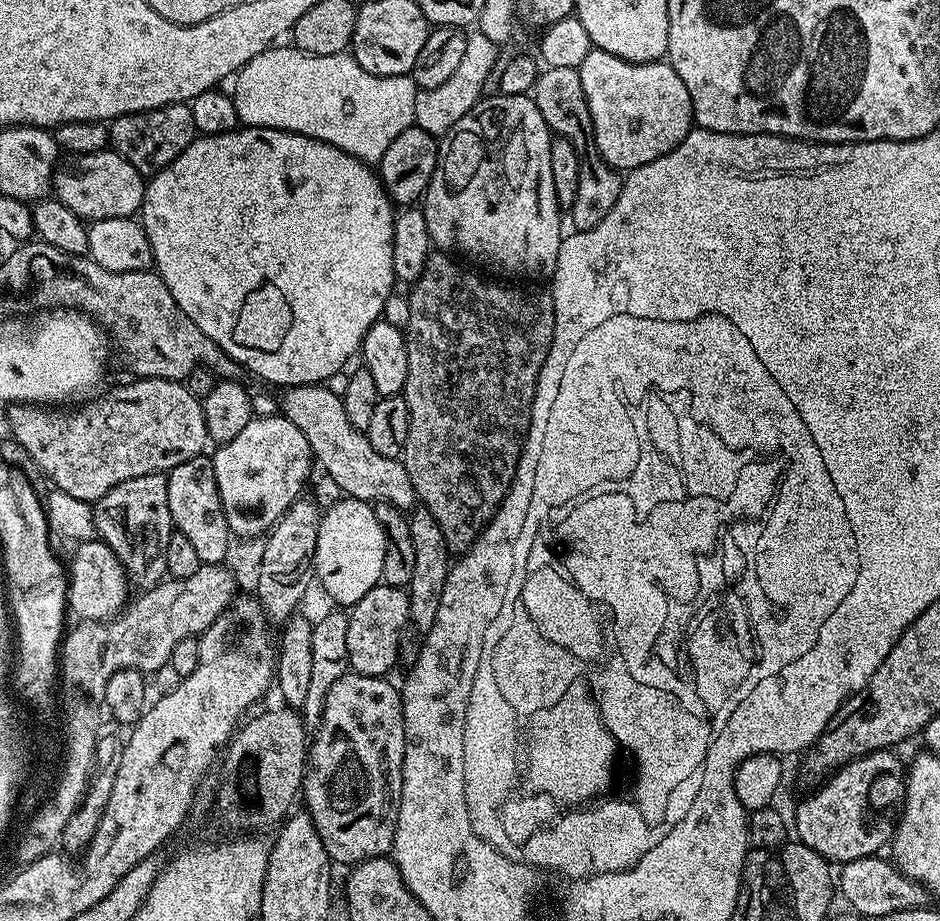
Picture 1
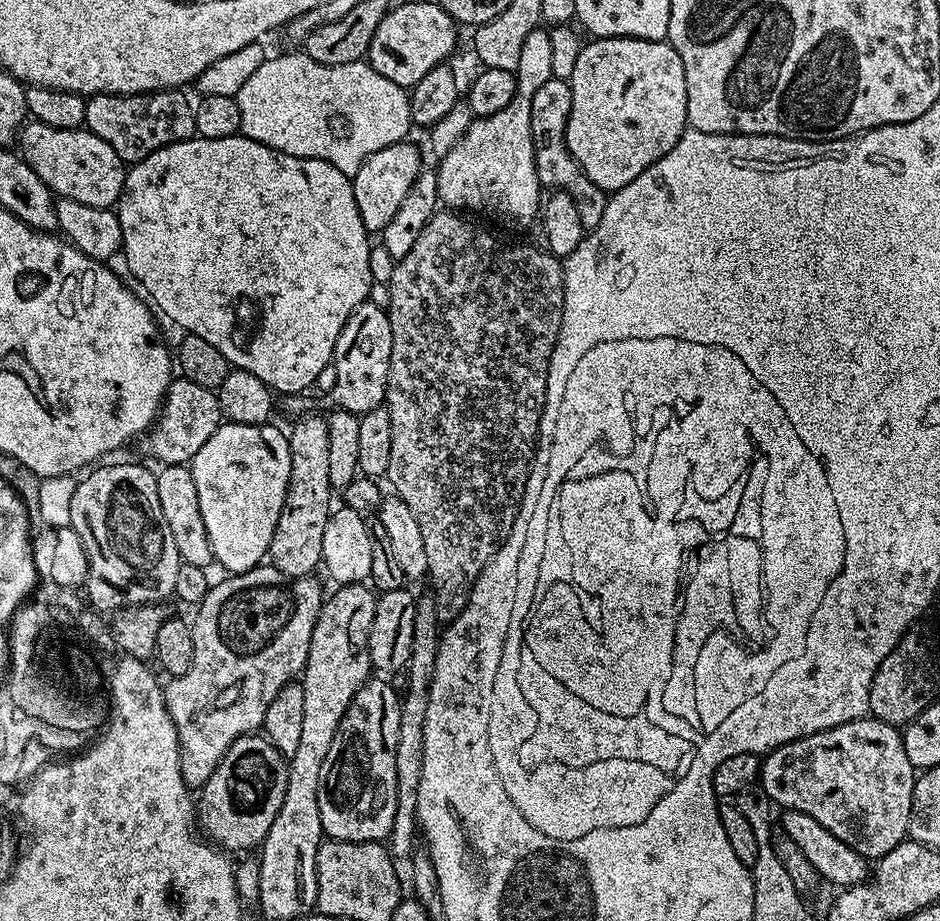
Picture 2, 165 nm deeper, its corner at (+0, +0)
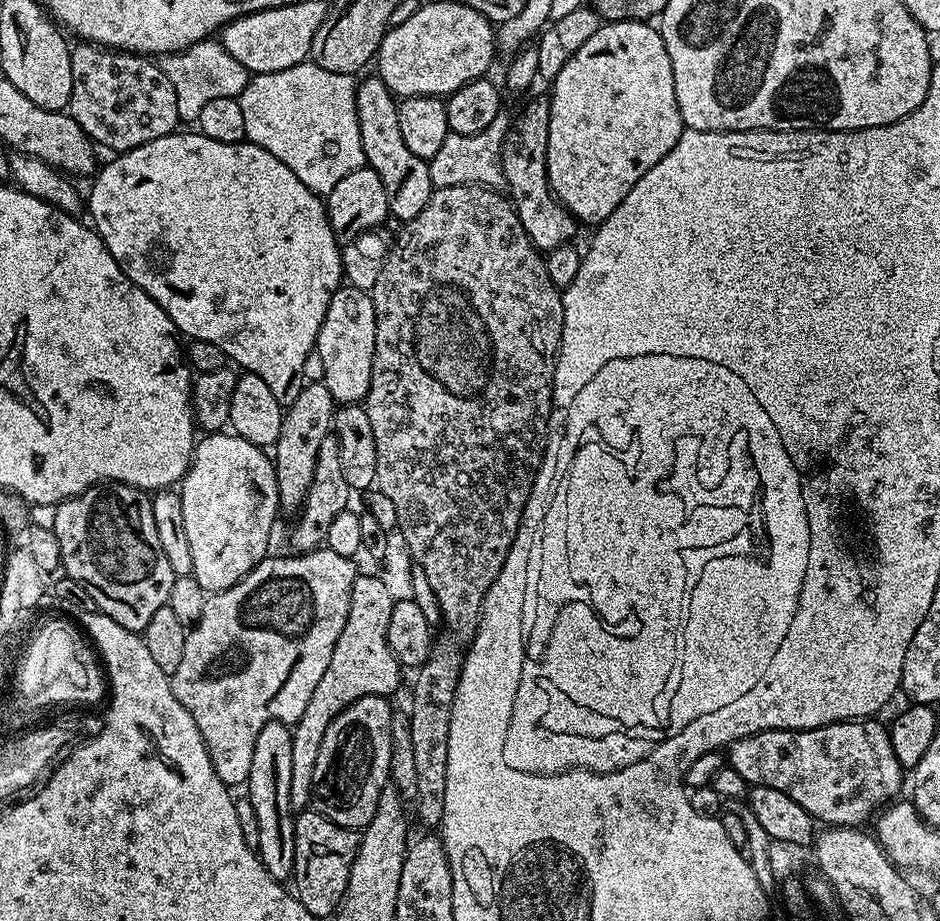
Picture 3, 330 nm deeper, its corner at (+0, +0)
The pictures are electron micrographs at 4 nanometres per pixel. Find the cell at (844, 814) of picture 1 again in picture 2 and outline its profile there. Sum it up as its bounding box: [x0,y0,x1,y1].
[758,718,917,858]

